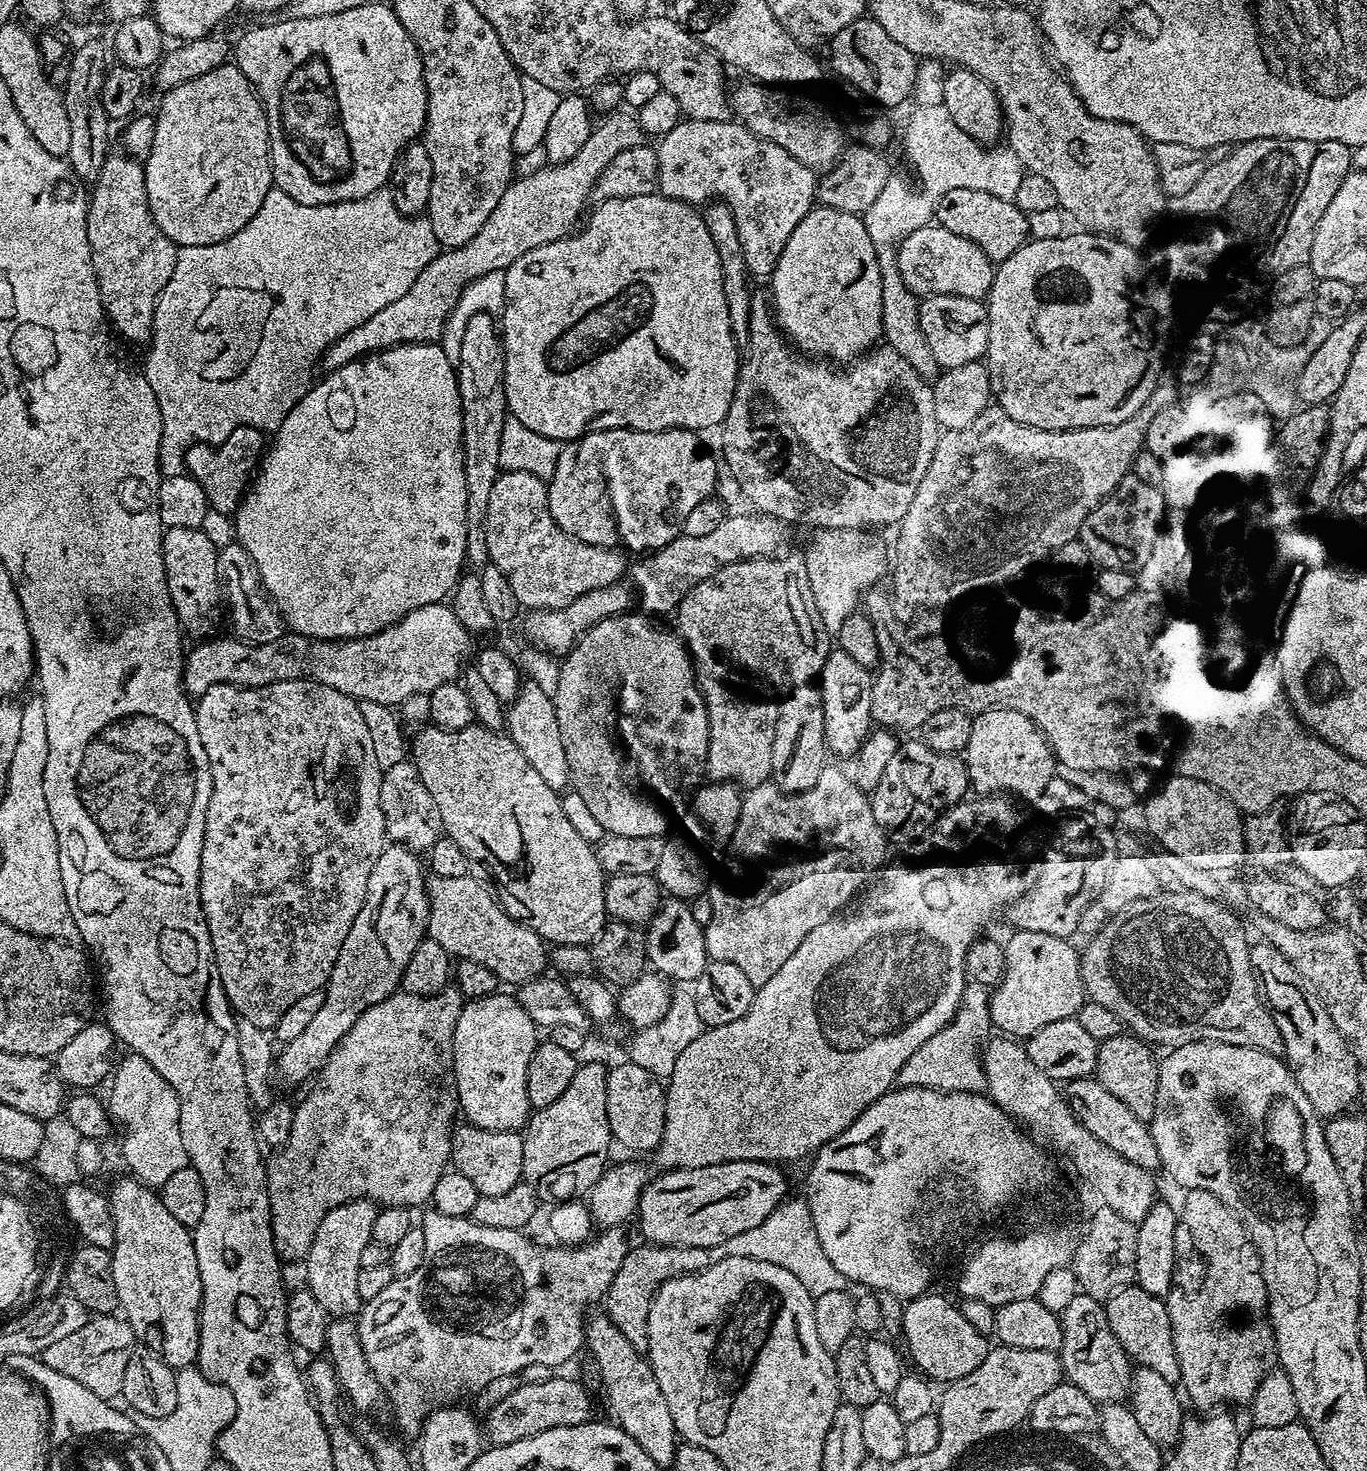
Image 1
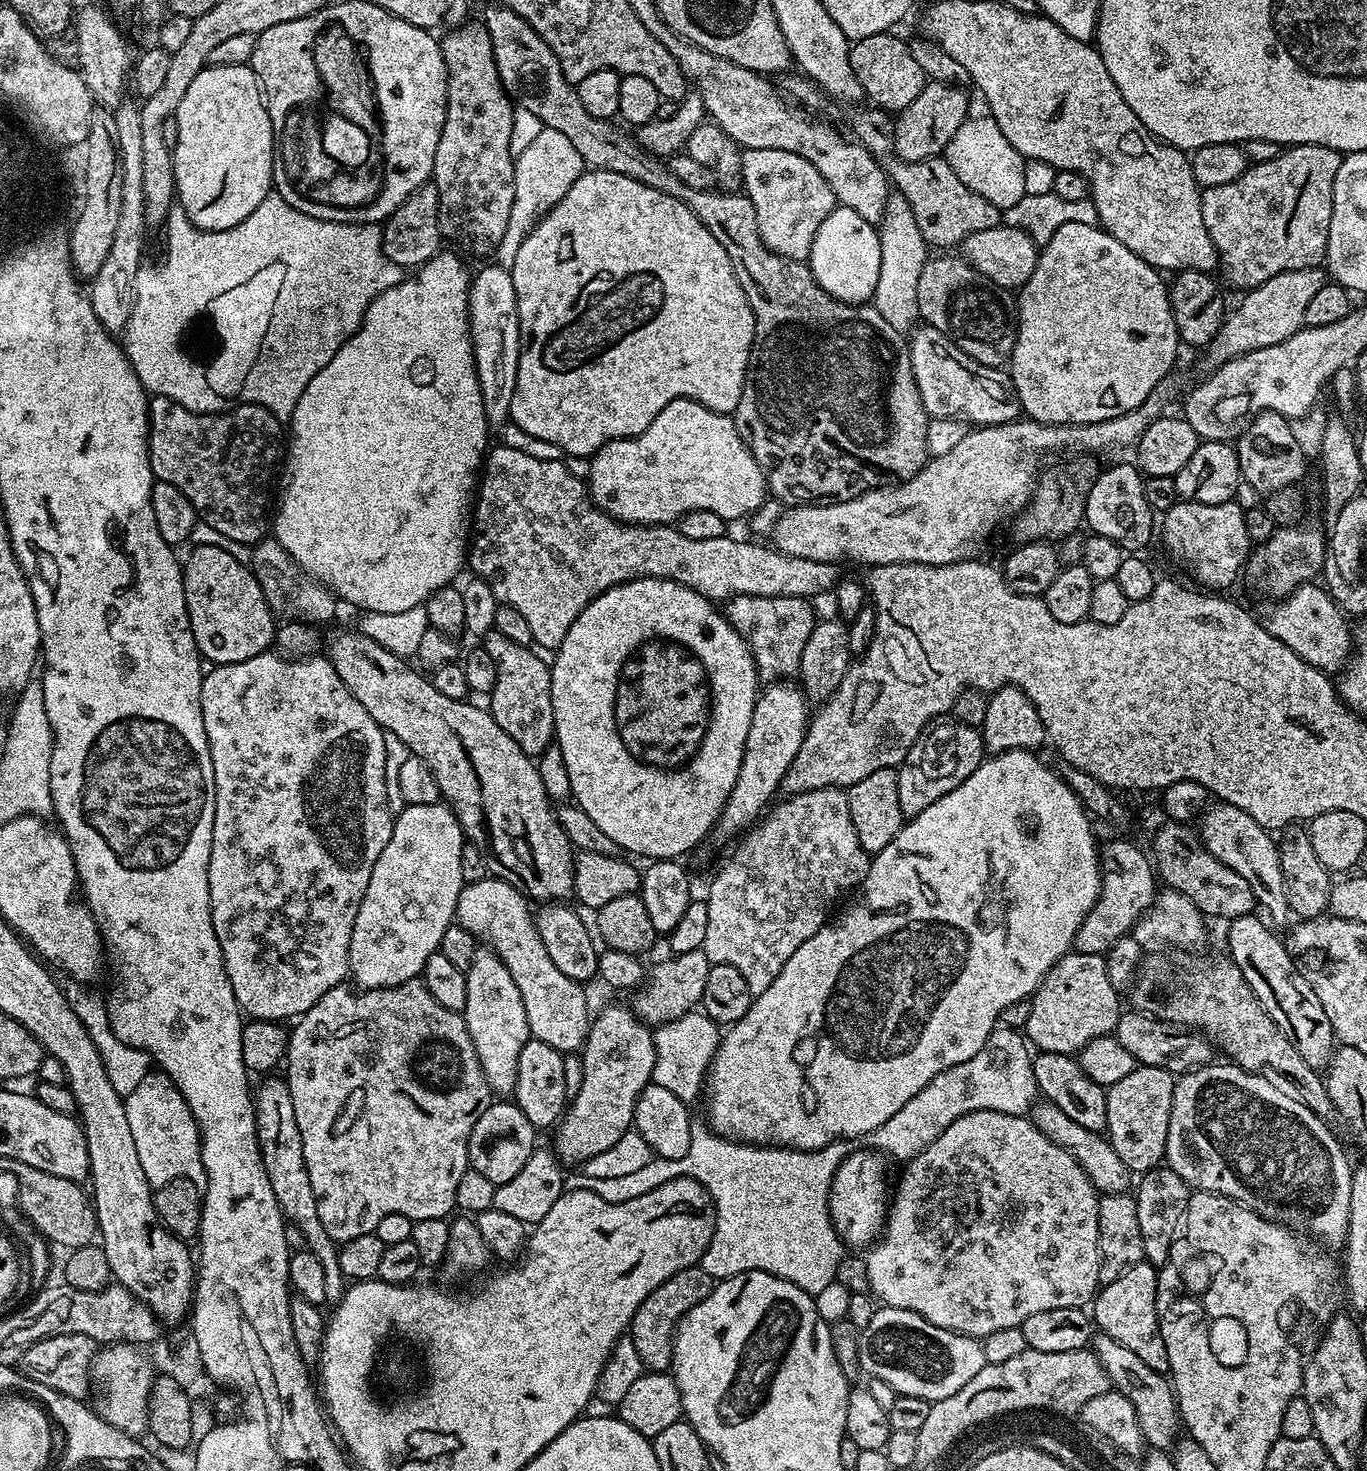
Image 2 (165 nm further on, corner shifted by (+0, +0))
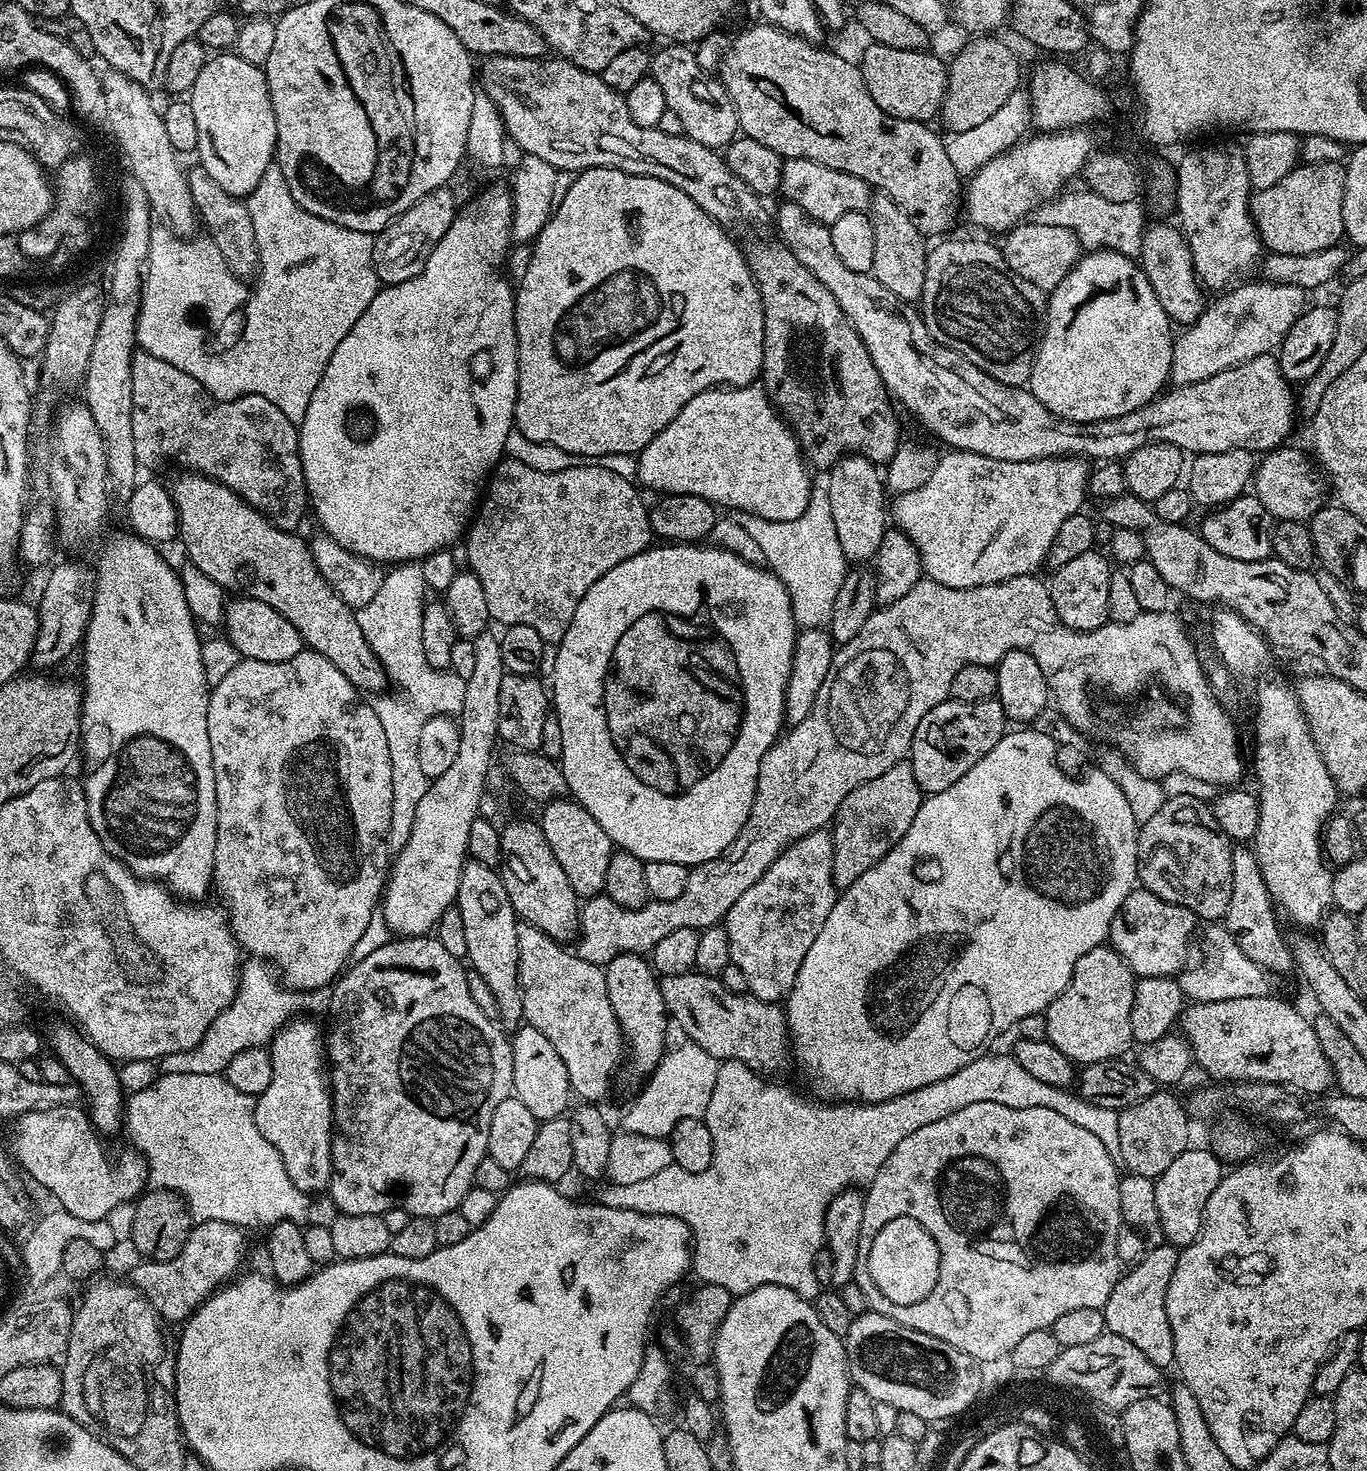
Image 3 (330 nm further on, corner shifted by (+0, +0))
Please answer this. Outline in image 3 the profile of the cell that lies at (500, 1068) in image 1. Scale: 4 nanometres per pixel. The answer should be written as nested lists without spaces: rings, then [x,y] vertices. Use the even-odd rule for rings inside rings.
[[[469,859],[462,870],[462,882],[458,886],[455,911],[462,914],[462,927],[466,930],[466,957],[471,971],[477,972],[482,978],[486,978],[486,986],[490,986],[496,996],[496,1012],[499,1019],[516,1026],[524,1020],[524,999],[520,993],[520,975],[518,974],[518,930],[516,925],[518,917],[512,909],[512,903],[508,897],[508,891],[504,885],[501,873],[490,866],[482,866],[482,862]]]

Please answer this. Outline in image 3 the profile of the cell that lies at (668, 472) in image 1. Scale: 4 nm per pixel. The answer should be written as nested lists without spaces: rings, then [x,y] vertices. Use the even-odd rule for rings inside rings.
[[[721,386],[690,398],[680,413],[638,454],[636,469],[639,483],[645,489],[653,488],[656,494],[698,494],[721,509],[753,512],[768,520],[798,518],[806,510],[814,489],[800,441],[760,386]]]

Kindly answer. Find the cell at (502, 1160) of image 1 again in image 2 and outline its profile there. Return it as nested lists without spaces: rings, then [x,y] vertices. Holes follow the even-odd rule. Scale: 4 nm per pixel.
[[[493,1102],[480,1115],[478,1122],[474,1122],[474,1130],[470,1130],[469,1165],[496,1185],[510,1182],[510,1178],[515,1178],[522,1166],[526,1166],[526,1158],[530,1158],[538,1146],[536,1136],[538,1129],[532,1125],[530,1118],[526,1118],[526,1114],[522,1114],[515,1102]]]

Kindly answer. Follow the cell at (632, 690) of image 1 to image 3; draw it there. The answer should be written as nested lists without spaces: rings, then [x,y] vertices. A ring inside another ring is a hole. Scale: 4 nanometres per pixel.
[[[668,542],[660,546],[664,548],[653,546],[634,558],[626,558],[626,562],[614,566],[614,570],[610,570],[602,578],[598,578],[598,582],[594,582],[594,586],[590,586],[590,590],[586,590],[586,598],[582,598],[582,602],[578,602],[578,606],[574,610],[574,619],[570,622],[570,630],[566,630],[566,634],[559,642],[558,662],[554,662],[554,674],[550,678],[550,700],[554,705],[554,715],[558,718],[558,726],[562,726],[562,754],[558,757],[558,763],[560,769],[564,771],[569,793],[574,797],[575,803],[583,806],[598,822],[598,826],[602,826],[602,830],[606,830],[606,834],[612,839],[612,843],[617,849],[634,854],[639,860],[645,862],[649,860],[654,862],[682,862],[689,866],[695,866],[707,860],[716,860],[719,856],[724,855],[727,848],[736,841],[736,836],[742,830],[742,826],[750,814],[750,806],[754,802],[754,794],[756,793],[756,779],[760,769],[760,759],[772,749],[773,744],[781,739],[782,731],[780,732],[780,727],[785,727],[786,724],[784,695],[788,685],[788,675],[792,669],[792,659],[794,658],[796,637],[798,635],[794,610],[791,608],[790,594],[787,592],[783,581],[767,567],[761,566],[759,568],[758,565],[743,560],[738,553],[731,552],[728,548],[707,548],[708,546],[704,542],[694,544]]]

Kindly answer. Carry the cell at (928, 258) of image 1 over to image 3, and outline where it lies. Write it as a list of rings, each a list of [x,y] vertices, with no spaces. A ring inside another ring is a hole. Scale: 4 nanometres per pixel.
[[[1021,222],[1003,237],[1002,251],[1008,268],[1014,270],[1022,278],[1026,278],[1034,286],[1038,286],[1046,294],[1060,285],[1062,278],[1076,264],[1082,255],[1082,241],[1071,228],[1062,224]]]

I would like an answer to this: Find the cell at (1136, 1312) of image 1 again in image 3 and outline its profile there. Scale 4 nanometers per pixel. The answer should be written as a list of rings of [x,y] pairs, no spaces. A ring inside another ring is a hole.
[[[1167,1242],[1158,1246],[1158,1250],[1150,1250],[1146,1258],[1131,1265],[1121,1275],[1102,1309],[1105,1329],[1118,1334],[1118,1338],[1126,1338],[1126,1342],[1142,1350],[1142,1354],[1161,1370],[1171,1369],[1176,1363],[1174,1334],[1170,1334],[1170,1318],[1166,1318],[1166,1290],[1170,1290],[1170,1278],[1174,1266],[1178,1266],[1179,1257],[1179,1251]]]

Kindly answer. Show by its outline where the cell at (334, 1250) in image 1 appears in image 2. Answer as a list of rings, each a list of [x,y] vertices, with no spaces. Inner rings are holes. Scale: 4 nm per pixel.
[[[414,979],[394,985],[393,988],[357,990],[355,987],[348,987],[332,988],[326,994],[322,994],[322,998],[318,998],[318,1002],[314,1002],[314,1006],[310,1006],[310,1010],[306,1010],[303,1016],[291,1025],[293,1028],[288,1032],[286,1053],[286,1081],[294,1106],[294,1117],[298,1122],[298,1131],[302,1136],[306,1171],[309,1174],[310,1186],[313,1187],[314,1198],[317,1200],[318,1218],[321,1219],[326,1234],[337,1245],[345,1244],[347,1240],[353,1240],[362,1234],[375,1232],[378,1222],[382,1222],[386,1214],[406,1214],[406,1218],[413,1222],[426,1218],[442,1220],[451,1217],[451,1212],[456,1208],[458,1181],[470,1167],[470,1130],[474,1130],[474,1122],[478,1122],[480,1115],[494,1100],[492,1087],[486,1082],[486,1074],[478,1062],[478,1054],[474,1050],[470,1030],[466,1030],[463,1015],[454,1010],[446,1010],[446,1006],[442,1006],[442,1002],[434,998],[427,984]]]

